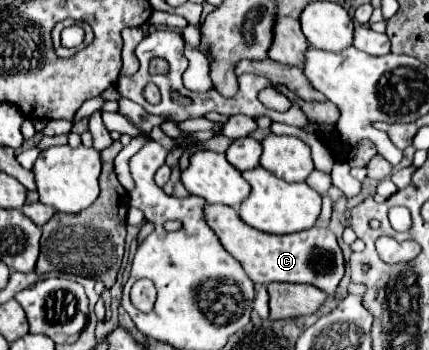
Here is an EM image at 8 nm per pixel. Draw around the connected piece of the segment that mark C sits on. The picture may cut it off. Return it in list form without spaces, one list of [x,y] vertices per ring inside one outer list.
[[[222,204],[206,206],[206,222],[218,234],[222,246],[244,266],[246,274],[254,284],[312,284],[324,290],[328,296],[336,294],[336,288],[344,276],[344,254],[330,228],[312,226],[308,230],[284,236],[264,234],[260,230],[250,228],[234,208]]]

